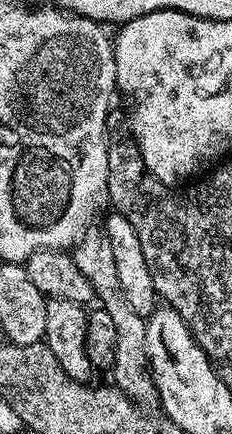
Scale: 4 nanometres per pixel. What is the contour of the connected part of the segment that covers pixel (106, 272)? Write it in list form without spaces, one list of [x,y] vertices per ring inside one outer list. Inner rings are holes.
[[[90,227],[81,234],[76,245],[72,246],[71,256],[73,267],[78,278],[86,277],[93,293],[98,297],[100,308],[111,315],[111,323],[115,327],[115,339],[111,352],[111,366],[113,365],[112,384],[121,389],[128,397],[145,407],[158,404],[157,388],[153,378],[153,369],[149,365],[147,355],[147,327],[146,318],[139,315],[139,311],[131,308],[127,303],[127,295],[123,295],[123,287],[119,283],[119,270],[115,268],[115,251],[111,251],[111,243],[104,232]]]

